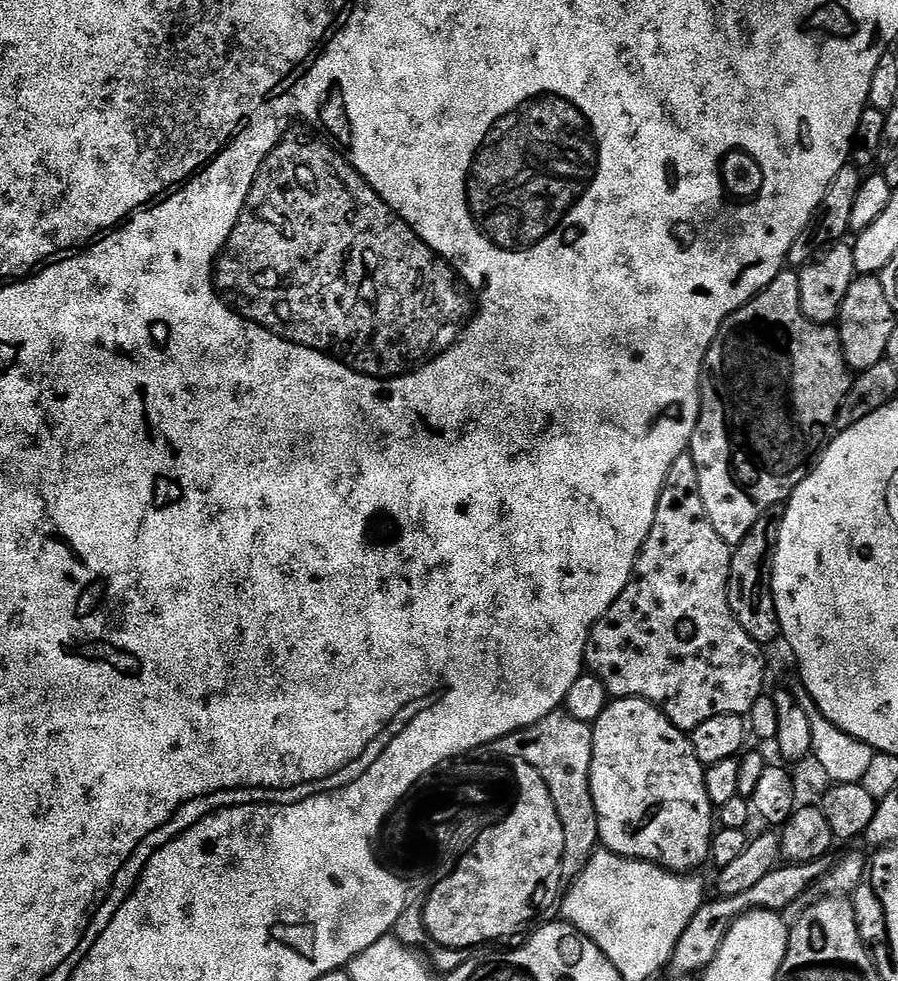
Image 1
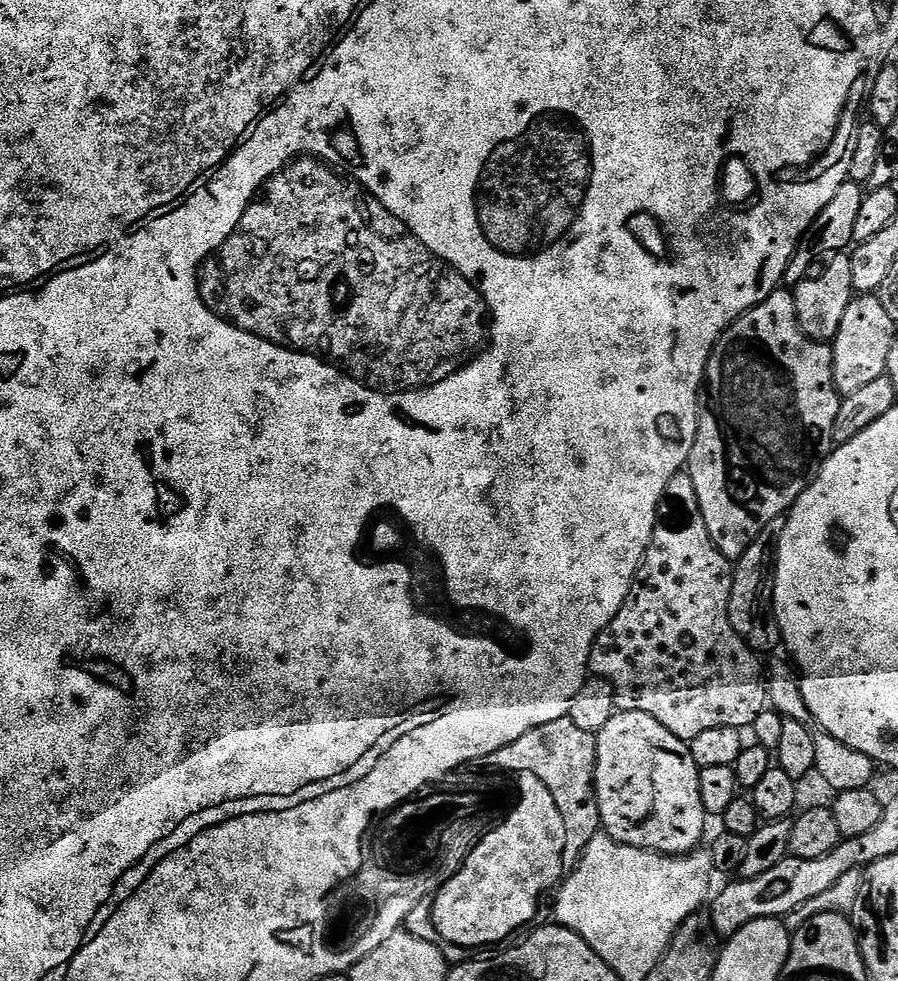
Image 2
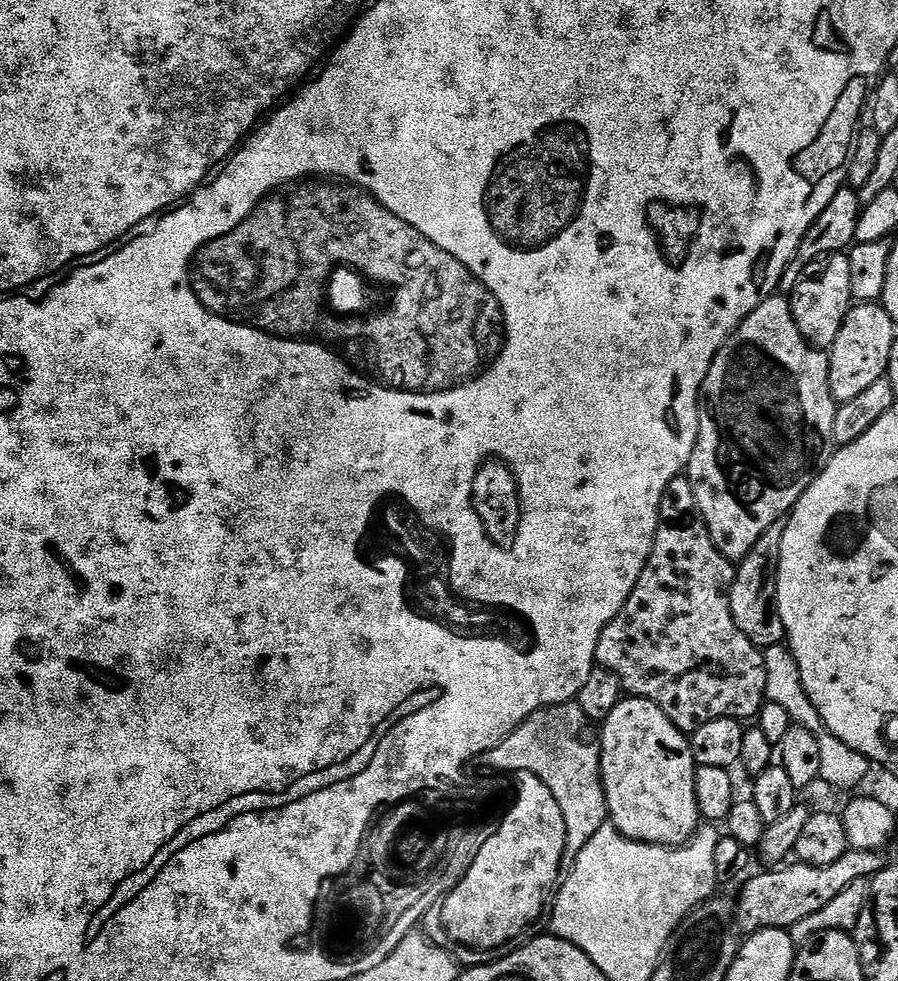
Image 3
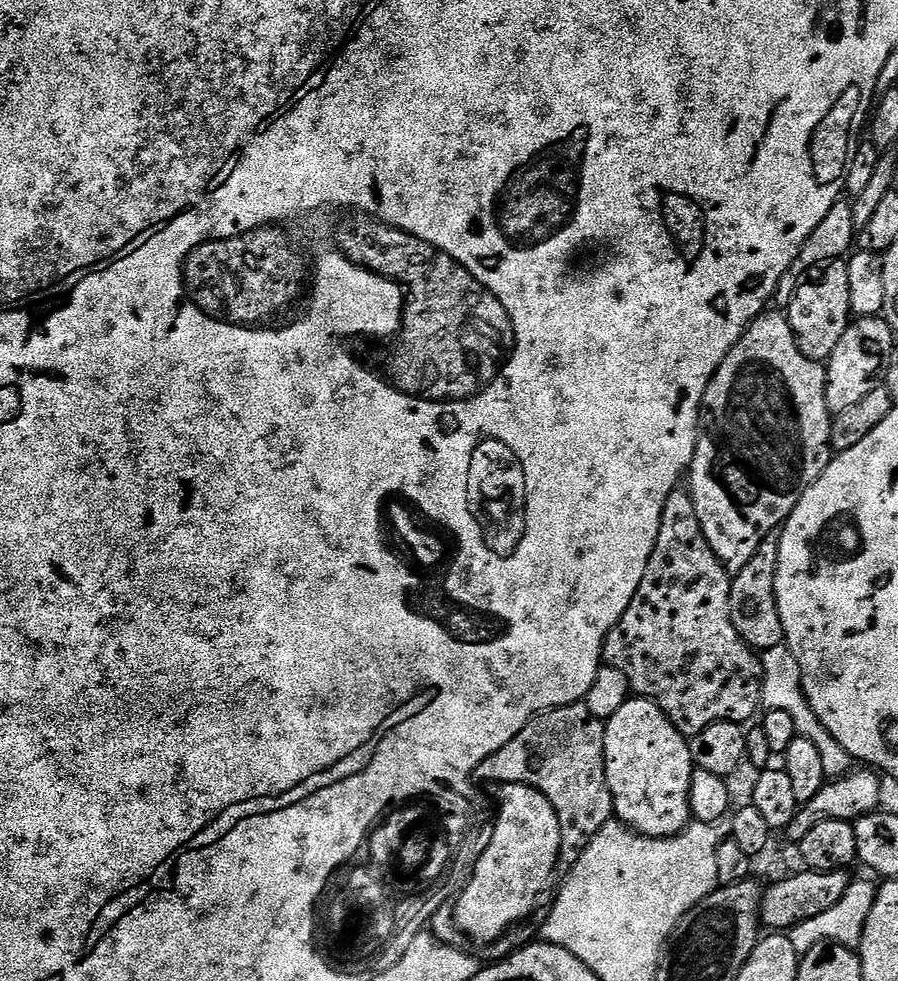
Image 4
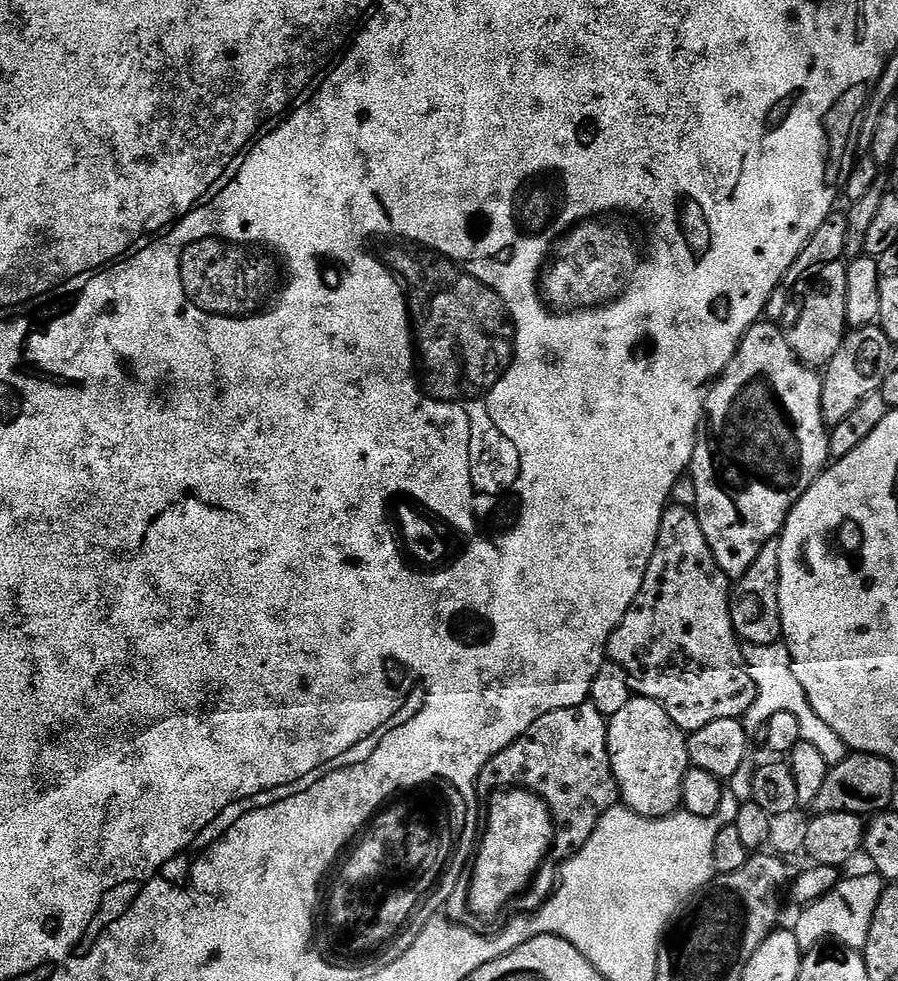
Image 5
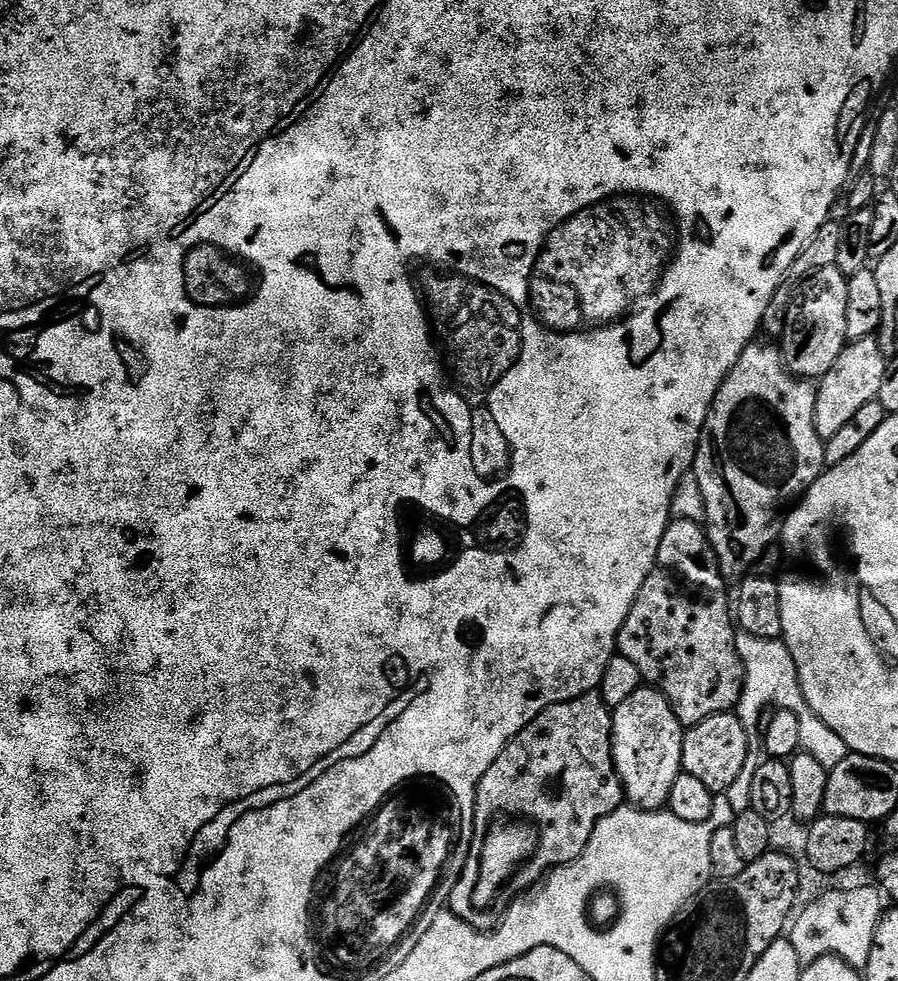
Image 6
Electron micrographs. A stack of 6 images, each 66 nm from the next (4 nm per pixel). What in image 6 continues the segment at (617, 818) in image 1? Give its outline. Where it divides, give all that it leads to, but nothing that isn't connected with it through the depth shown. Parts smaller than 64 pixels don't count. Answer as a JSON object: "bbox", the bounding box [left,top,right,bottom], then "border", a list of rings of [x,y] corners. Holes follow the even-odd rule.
{"bbox":[612,686,685,810],"border":[[[641,686],[622,706],[612,713],[612,757],[620,775],[625,797],[635,807],[660,810],[667,805],[674,778],[684,767],[682,746],[685,725],[674,714],[672,703],[663,692],[652,686]]]}

